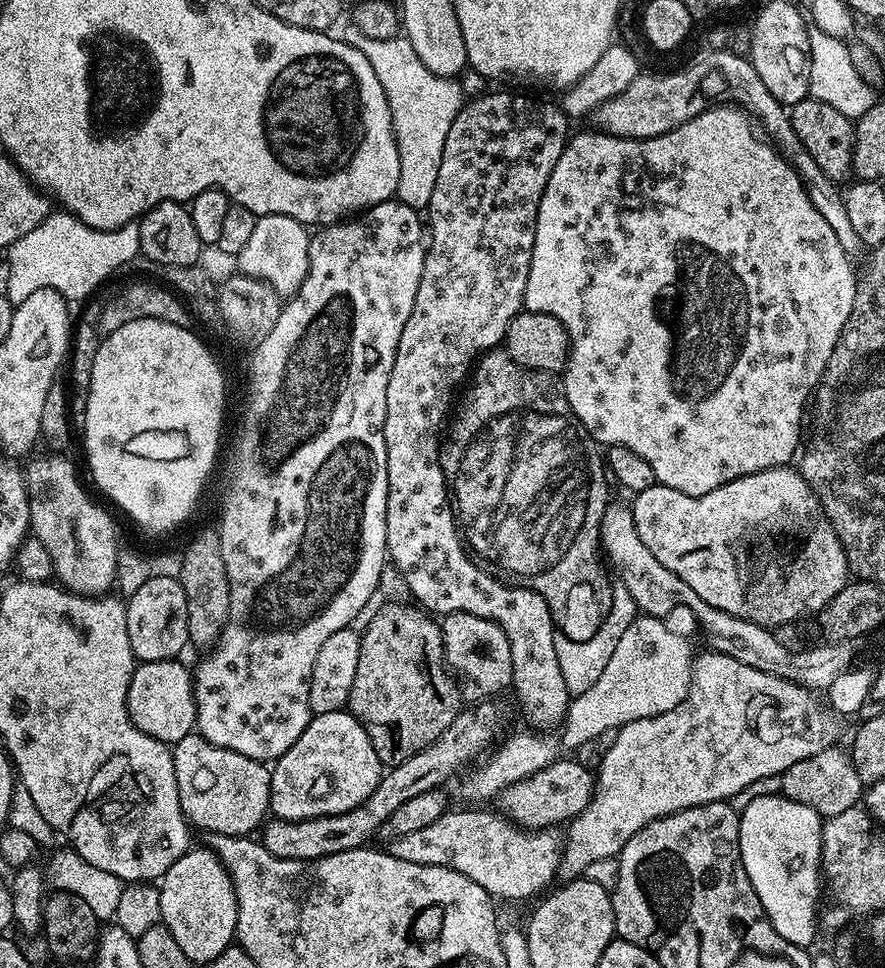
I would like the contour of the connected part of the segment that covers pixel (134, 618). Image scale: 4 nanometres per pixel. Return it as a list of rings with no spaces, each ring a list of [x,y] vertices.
[[[175,575],[151,576],[138,590],[126,600],[126,630],[130,634],[130,646],[134,650],[137,661],[170,660],[181,655],[183,648],[189,647],[188,623],[186,622],[186,594],[182,590],[179,579]]]

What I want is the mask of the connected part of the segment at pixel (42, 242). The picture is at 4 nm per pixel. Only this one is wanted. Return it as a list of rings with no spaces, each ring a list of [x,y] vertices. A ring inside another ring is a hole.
[[[53,210],[30,230],[30,234],[22,234],[22,238],[6,250],[6,256],[8,277],[3,291],[13,306],[26,302],[34,290],[43,288],[62,294],[69,302],[84,302],[107,276],[114,275],[123,264],[140,256],[140,226],[133,222],[103,232],[86,226],[86,222],[70,212]]]

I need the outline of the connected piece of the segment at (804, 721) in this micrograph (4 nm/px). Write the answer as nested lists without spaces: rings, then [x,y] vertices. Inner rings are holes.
[[[723,650],[711,651],[706,653],[701,660],[699,657],[698,667],[692,673],[692,684],[688,688],[688,696],[681,704],[674,706],[674,710],[666,710],[657,716],[642,718],[622,726],[619,728],[614,746],[602,752],[600,756],[602,757],[600,760],[600,772],[598,768],[594,776],[594,787],[590,802],[573,820],[568,821],[566,825],[568,836],[566,832],[558,869],[558,876],[561,881],[567,882],[583,877],[586,866],[590,862],[596,862],[598,858],[616,856],[624,849],[626,842],[634,834],[638,834],[638,830],[642,830],[650,822],[675,812],[681,812],[687,808],[693,808],[694,806],[702,806],[710,802],[718,802],[719,800],[731,801],[732,797],[738,795],[742,790],[746,790],[746,786],[750,786],[750,782],[758,782],[758,778],[781,777],[786,770],[790,770],[790,766],[794,766],[794,762],[802,762],[802,758],[814,758],[814,754],[822,754],[822,750],[833,747],[839,741],[836,739],[840,736],[841,717],[833,712],[829,705],[815,691],[788,681],[784,677],[776,677],[772,672],[754,670],[754,666],[746,666],[746,662],[738,662],[738,658],[730,658]]]

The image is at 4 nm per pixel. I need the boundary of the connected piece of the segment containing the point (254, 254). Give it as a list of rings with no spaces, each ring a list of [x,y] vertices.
[[[270,214],[257,219],[252,237],[242,246],[239,271],[269,284],[282,298],[290,298],[299,289],[308,273],[308,241],[310,232],[305,225],[282,214]]]

